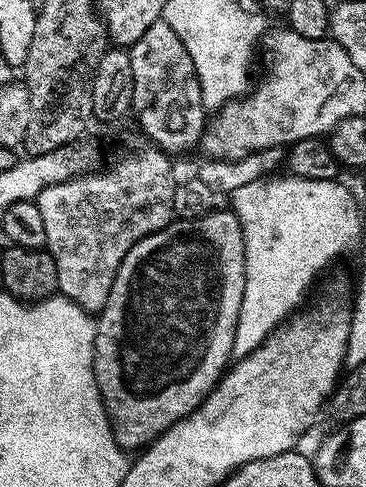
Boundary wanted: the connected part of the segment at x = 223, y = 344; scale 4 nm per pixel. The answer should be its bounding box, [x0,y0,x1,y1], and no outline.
[95,209,245,452]

